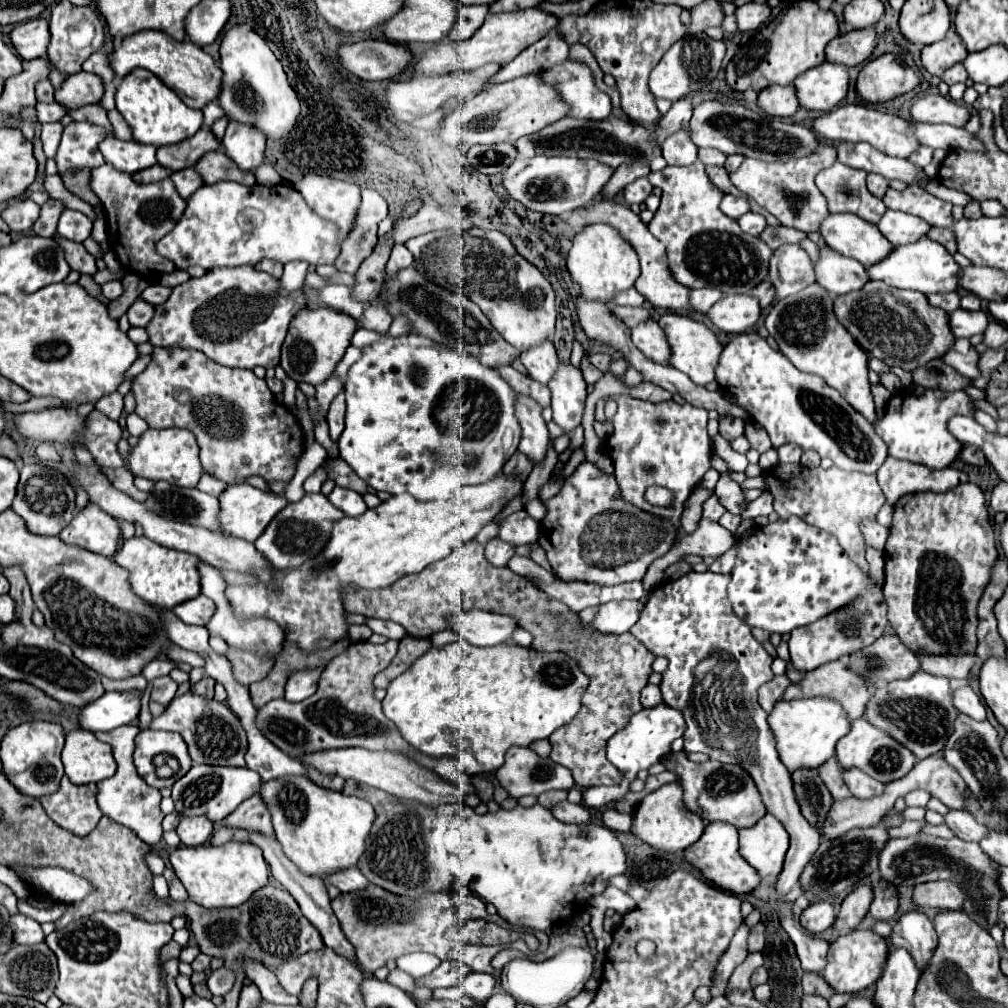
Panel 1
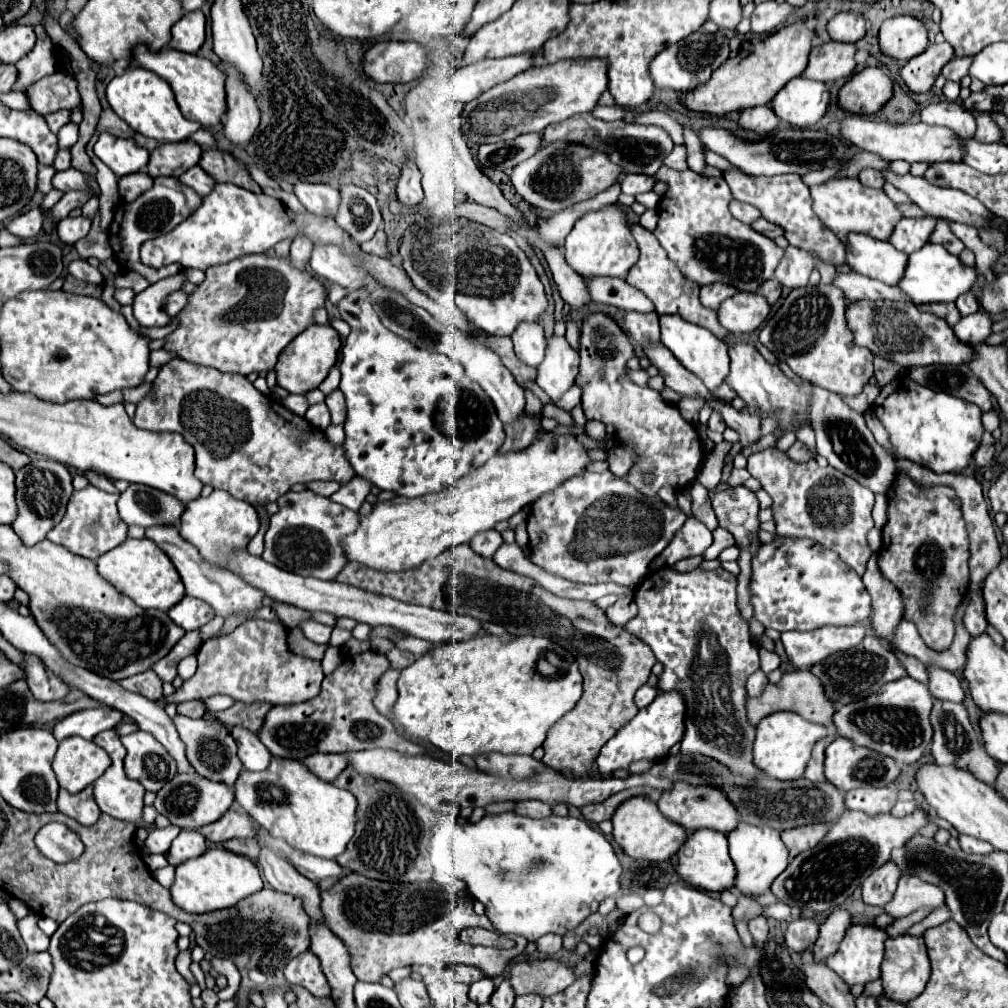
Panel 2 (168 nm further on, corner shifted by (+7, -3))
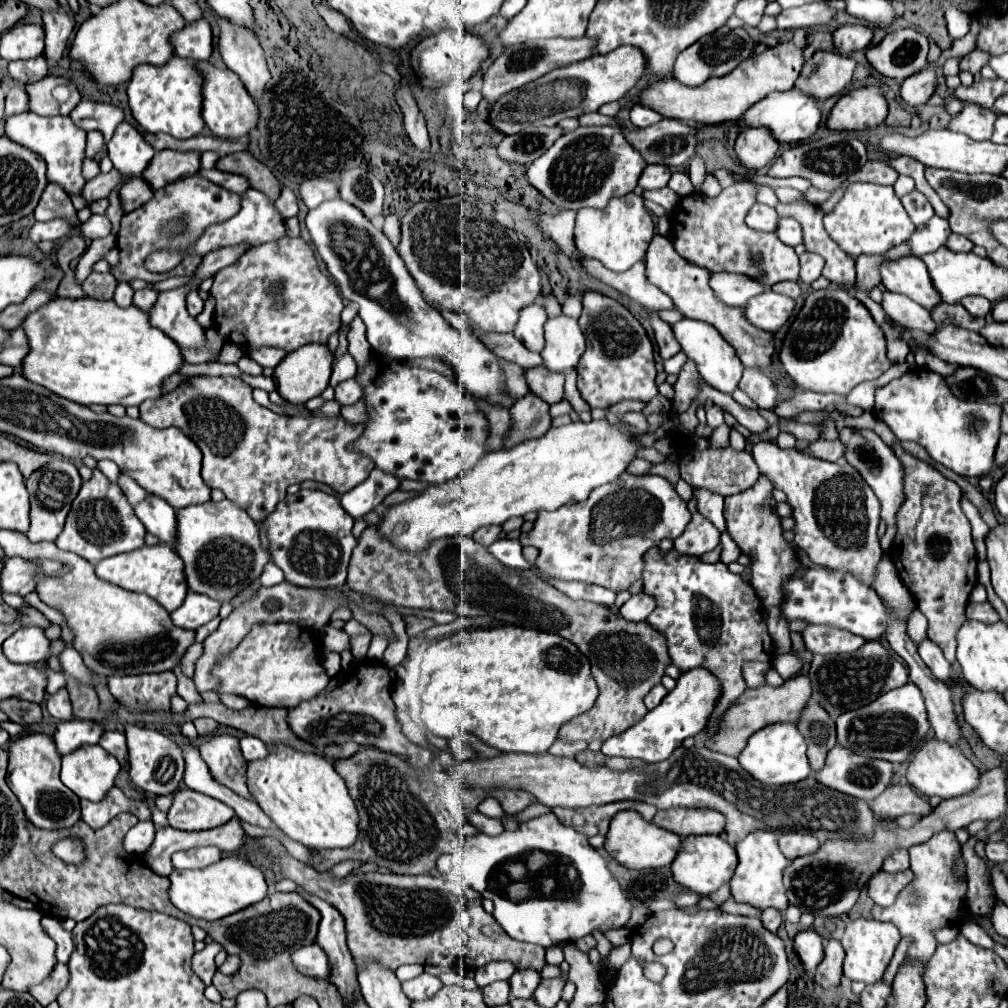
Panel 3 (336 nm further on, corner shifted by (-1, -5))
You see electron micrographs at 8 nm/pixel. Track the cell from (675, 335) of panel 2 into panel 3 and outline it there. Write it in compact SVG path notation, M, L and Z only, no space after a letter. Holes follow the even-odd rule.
M684 318L680 322L676 322L672 326L674 330L674 336L676 340L680 342L684 354L688 356L688 360L692 360L702 376L702 380L706 384L710 384L712 388L720 390L720 392L726 392L726 394L732 394L742 378L742 362L738 360L734 348L720 336L720 332L716 332L714 326L706 324L706 322L696 322L696 320L690 320L690 318Z

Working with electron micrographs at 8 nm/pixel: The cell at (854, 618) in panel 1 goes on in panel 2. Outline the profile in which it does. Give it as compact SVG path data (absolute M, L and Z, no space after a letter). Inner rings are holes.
M864 624L822 626L812 632L784 632L782 642L794 668L810 668L834 652L858 646L866 636Z

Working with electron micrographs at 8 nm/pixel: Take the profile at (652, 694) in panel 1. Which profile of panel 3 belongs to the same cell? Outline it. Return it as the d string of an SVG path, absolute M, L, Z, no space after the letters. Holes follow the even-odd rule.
M658 684L658 686L654 686L648 694L646 694L646 708L648 710L652 710L652 708L656 708L660 702L662 702L662 698L668 694L668 690L662 686L662 684Z

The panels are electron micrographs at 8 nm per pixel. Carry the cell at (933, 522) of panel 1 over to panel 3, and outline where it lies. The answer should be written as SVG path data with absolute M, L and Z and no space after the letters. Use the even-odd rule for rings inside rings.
M894 446L894 454L904 466L904 504L900 506L896 518L898 518L898 532L894 538L894 544L890 548L890 558L904 582L904 586L910 590L910 594L916 600L918 610L928 618L928 638L940 646L946 660L950 664L956 662L956 632L966 620L966 604L970 590L976 584L976 548L972 544L972 528L968 518L964 516L960 508L960 496L962 490L956 482L944 478L936 468L930 464L906 454L900 446Z

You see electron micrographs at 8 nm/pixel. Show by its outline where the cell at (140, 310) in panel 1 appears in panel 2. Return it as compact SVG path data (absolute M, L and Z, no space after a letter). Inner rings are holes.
M180 272L176 276L168 276L162 282L150 284L146 290L136 294L134 298L134 316L144 328L154 328L154 326L166 326L170 322L170 316L164 314L164 298L168 294L182 290L182 286L188 282L186 272Z

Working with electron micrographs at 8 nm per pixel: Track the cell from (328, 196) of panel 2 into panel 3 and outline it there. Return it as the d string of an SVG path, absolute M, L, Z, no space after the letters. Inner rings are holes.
M306 180L300 186L300 196L308 208L316 208L326 200L332 200L338 194L338 184L330 180Z

